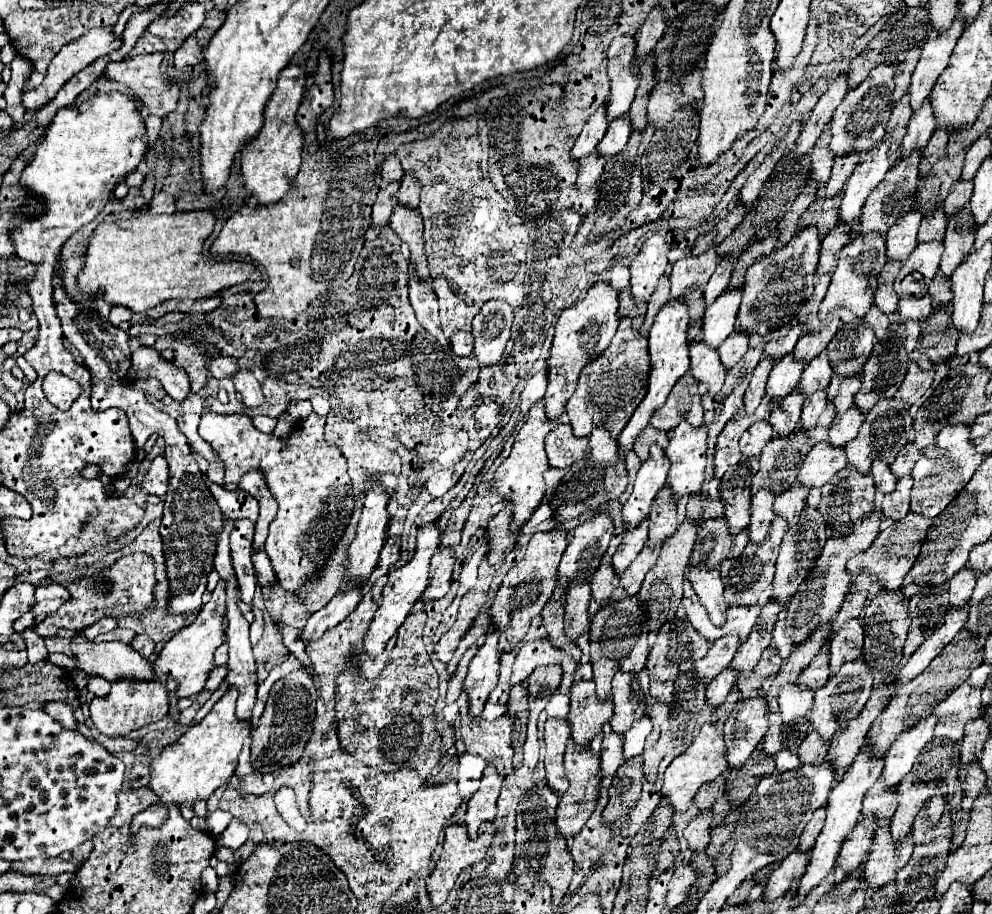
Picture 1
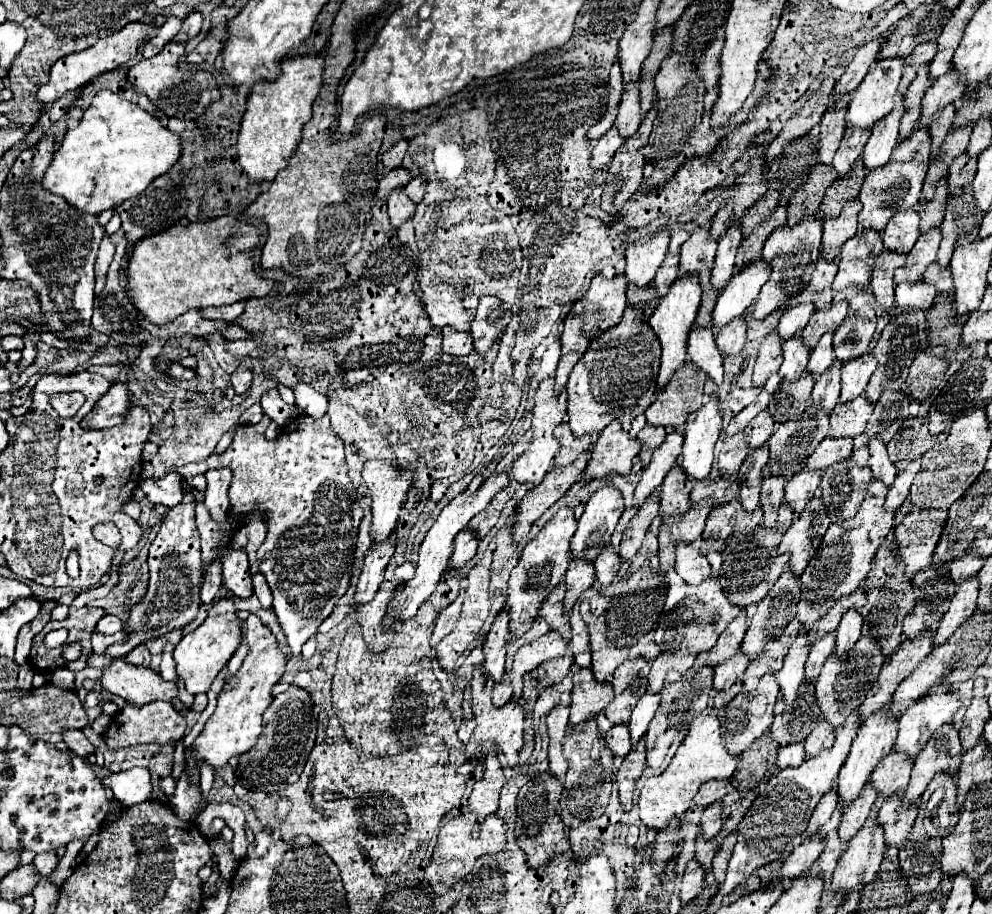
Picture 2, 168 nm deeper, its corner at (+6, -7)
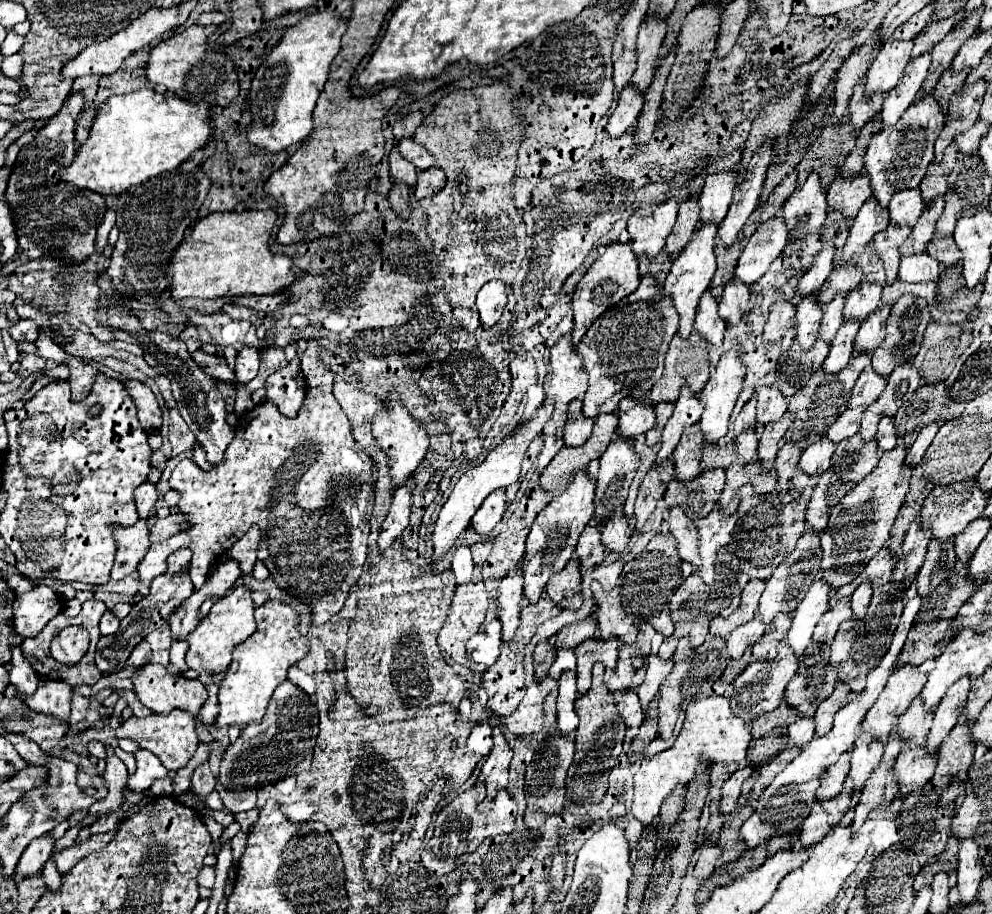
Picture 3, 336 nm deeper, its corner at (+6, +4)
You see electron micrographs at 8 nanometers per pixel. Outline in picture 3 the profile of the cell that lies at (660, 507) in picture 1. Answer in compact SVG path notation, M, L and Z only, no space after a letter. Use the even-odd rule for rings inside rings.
M699 427L687 429L671 457L675 463L677 483L689 483L701 473L701 467L699 467L701 449L703 449L703 437L699 435Z

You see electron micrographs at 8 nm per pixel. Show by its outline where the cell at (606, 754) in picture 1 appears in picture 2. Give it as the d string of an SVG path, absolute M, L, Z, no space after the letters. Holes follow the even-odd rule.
M621 722L621 724L615 724L607 734L605 734L605 742L609 744L609 748L613 750L615 758L621 758L621 756L627 756L629 750L631 750L631 734L627 730L627 724Z

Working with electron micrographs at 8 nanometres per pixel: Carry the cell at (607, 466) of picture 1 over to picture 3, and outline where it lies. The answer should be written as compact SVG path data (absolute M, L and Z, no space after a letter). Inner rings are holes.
M621 399L619 403L619 425L617 425L617 435L623 439L635 439L637 435L647 433L655 425L655 413L653 405L645 403L635 403L635 399Z

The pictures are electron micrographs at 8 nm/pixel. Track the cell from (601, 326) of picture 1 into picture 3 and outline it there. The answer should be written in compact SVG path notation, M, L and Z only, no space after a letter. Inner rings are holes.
M611 243L607 247L607 251L591 265L591 269L583 275L583 279L579 281L579 285L575 287L575 295L573 295L573 319L575 319L575 327L573 327L573 345L579 343L579 339L585 335L585 331L593 325L593 321L613 303L621 301L625 295L631 295L631 291L635 291L639 285L639 271L637 271L637 257L631 251L629 243L627 245L619 245L619 243Z

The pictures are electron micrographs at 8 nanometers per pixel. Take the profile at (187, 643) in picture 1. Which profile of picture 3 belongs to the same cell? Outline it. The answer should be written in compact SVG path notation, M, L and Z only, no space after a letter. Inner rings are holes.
M235 587L231 589L231 593L227 593L225 597L221 597L211 611L201 619L201 623L197 625L195 631L191 631L187 635L187 655L185 661L189 665L189 669L193 669L197 675L199 673L221 673L229 667L231 663L231 651L235 645L239 645L243 639L247 639L253 631L255 631L255 619L253 619L253 599L251 599L251 591L247 587Z

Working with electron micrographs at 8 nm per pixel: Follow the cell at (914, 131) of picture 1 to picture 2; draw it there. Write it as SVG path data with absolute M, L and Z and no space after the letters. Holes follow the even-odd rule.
M953 70L949 74L945 74L943 78L939 78L923 96L923 112L921 112L919 124L929 126L939 116L939 112L947 104L961 98L965 94L965 90L967 90L967 86L963 86L963 78L955 78Z

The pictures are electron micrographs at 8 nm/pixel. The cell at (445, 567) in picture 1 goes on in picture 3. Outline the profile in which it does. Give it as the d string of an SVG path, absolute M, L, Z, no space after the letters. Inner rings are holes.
M493 491L471 519L471 529L479 535L489 535L505 511L505 491Z

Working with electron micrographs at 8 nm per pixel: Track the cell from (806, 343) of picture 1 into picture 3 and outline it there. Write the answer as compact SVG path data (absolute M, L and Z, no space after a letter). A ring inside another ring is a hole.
M857 267L833 269L831 275L827 277L827 283L823 283L823 287L819 289L819 295L817 295L821 309L825 309L825 305L829 305L837 293L843 293L843 295L851 293L861 283L861 279L863 279L863 275L861 275L861 269L857 269Z

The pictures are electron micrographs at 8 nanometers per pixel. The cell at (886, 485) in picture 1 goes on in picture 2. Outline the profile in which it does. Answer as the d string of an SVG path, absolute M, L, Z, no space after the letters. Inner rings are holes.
M873 438L871 444L869 444L869 450L871 450L871 458L869 458L869 468L873 470L875 478L881 480L883 484L891 486L895 476L897 476L897 470L893 466L893 462L889 460L887 456L887 448L885 444L879 440L879 438Z

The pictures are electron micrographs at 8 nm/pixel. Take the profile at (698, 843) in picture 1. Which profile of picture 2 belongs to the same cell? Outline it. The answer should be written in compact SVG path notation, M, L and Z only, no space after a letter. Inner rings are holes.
M715 802L711 804L705 812L703 812L703 818L701 818L701 830L703 830L703 838L705 840L713 840L717 836L717 832L721 830L723 822L721 822L721 812L715 812L715 808L719 806L721 802Z

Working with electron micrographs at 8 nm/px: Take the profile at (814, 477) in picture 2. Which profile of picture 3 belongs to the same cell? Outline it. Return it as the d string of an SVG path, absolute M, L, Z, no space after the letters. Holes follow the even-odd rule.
M821 439L821 441L809 445L803 451L797 469L801 469L803 473L807 473L809 477L815 479L815 477L819 477L821 473L825 473L829 469L833 451L835 451L835 445L831 441L827 441L827 439Z

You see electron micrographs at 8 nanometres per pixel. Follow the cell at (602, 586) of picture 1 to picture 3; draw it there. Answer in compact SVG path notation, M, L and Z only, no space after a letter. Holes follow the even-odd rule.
M623 515L611 517L605 523L605 527L601 529L601 543L611 553L623 553L629 543L629 537L631 537L631 531L629 531L627 519Z

